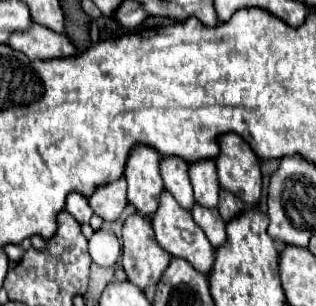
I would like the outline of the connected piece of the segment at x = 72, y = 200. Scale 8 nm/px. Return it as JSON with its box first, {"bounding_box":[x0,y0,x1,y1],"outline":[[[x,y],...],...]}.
{"bounding_box":[66,192,92,224],"outline":[[[78,192],[68,194],[68,198],[66,198],[66,210],[68,210],[80,224],[90,222],[90,218],[92,218],[92,208],[90,208],[90,204],[88,204],[88,198],[84,198],[84,196],[78,194]]]}

